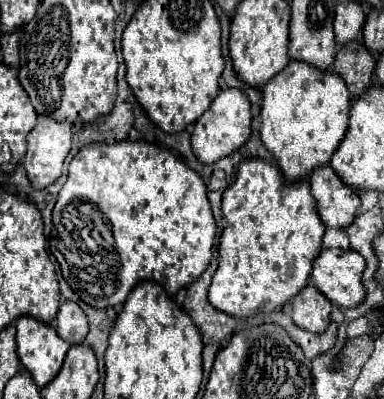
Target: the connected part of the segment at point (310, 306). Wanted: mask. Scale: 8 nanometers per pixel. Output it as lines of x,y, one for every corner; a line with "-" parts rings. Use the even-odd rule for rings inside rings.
312,284
302,288
292,300
292,318
296,326
310,332
324,332
330,322
332,302

